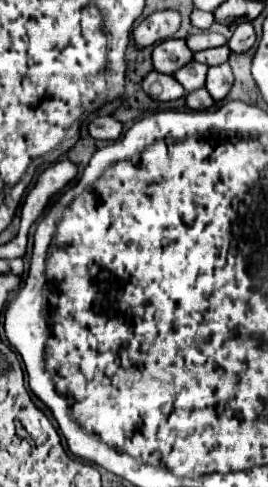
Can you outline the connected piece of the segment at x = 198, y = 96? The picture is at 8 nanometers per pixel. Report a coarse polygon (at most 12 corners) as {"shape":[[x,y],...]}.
{"shape":[[198,89],[186,95],[190,109],[210,109],[214,99],[206,89]]}

